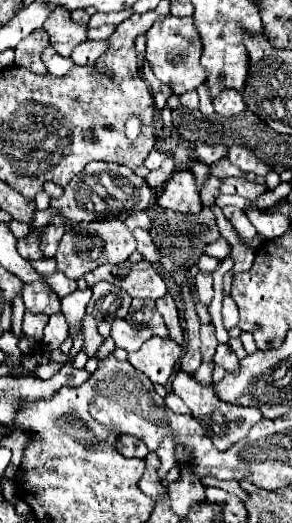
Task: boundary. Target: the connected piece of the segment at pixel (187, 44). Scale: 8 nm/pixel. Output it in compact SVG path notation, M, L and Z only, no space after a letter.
M163 16L161 20L155 20L155 24L149 28L147 36L147 54L145 60L149 62L153 74L167 84L177 96L189 90L197 90L205 82L205 70L199 64L201 56L201 40L197 36L197 30L193 26L193 18L175 18L175 16Z

